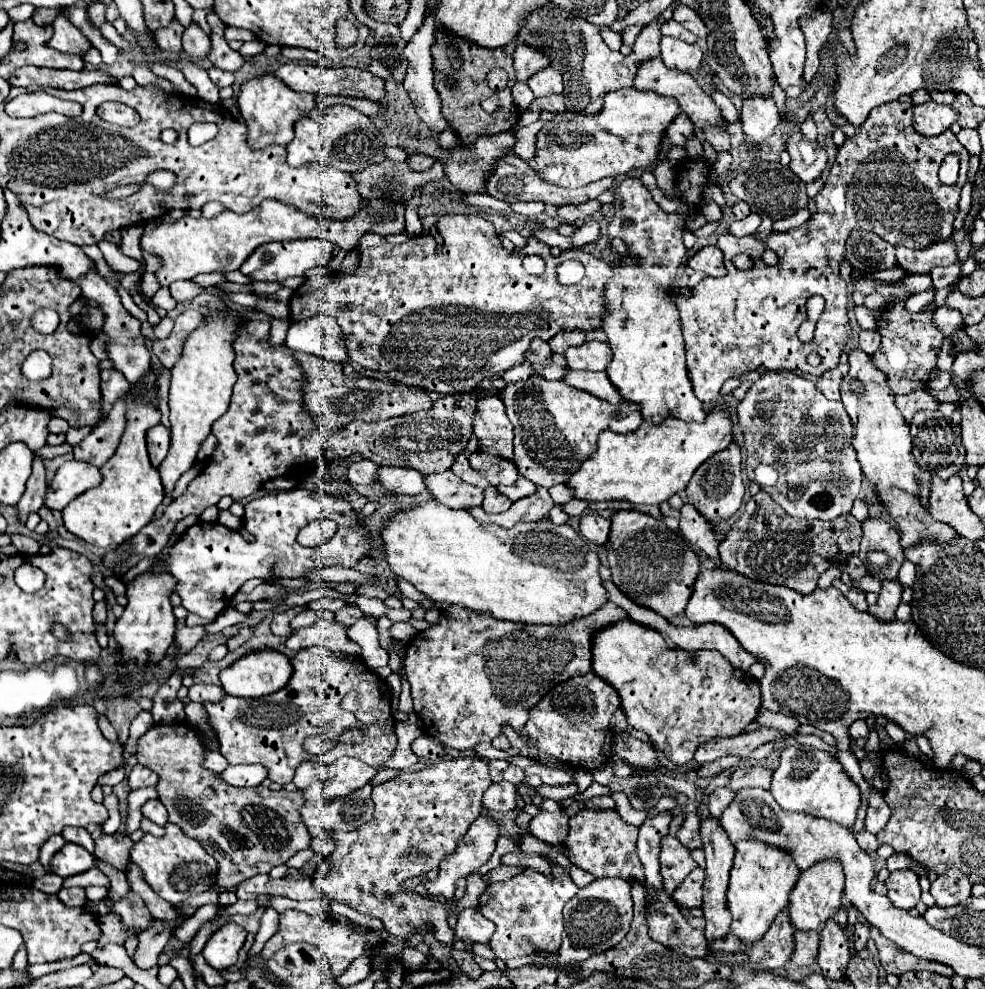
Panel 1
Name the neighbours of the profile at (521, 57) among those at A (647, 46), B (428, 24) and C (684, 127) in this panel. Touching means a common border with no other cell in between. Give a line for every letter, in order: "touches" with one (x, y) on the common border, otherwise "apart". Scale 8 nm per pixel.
A: touches (536, 49)
B: apart
C: apart

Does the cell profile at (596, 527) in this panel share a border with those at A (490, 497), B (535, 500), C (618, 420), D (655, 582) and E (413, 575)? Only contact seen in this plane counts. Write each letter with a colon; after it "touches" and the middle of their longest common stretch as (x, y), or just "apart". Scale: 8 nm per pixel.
A: apart
B: apart
C: apart
D: touches (609, 532)
E: touches (582, 536)

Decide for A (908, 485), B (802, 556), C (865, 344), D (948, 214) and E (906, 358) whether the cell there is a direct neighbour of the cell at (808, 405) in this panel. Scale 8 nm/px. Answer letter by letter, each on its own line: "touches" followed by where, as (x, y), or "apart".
A: touches (852, 436)
B: touches (801, 517)
C: apart
D: touches (780, 370)
E: apart

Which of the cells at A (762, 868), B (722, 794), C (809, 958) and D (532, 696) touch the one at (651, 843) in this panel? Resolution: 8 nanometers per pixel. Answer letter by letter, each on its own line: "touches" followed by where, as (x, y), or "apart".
A: apart
B: apart
C: apart
D: apart

